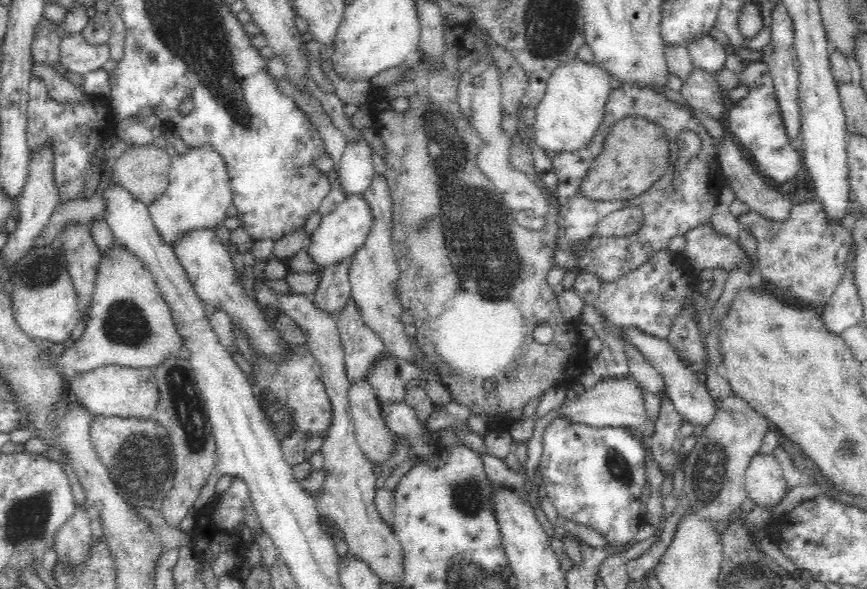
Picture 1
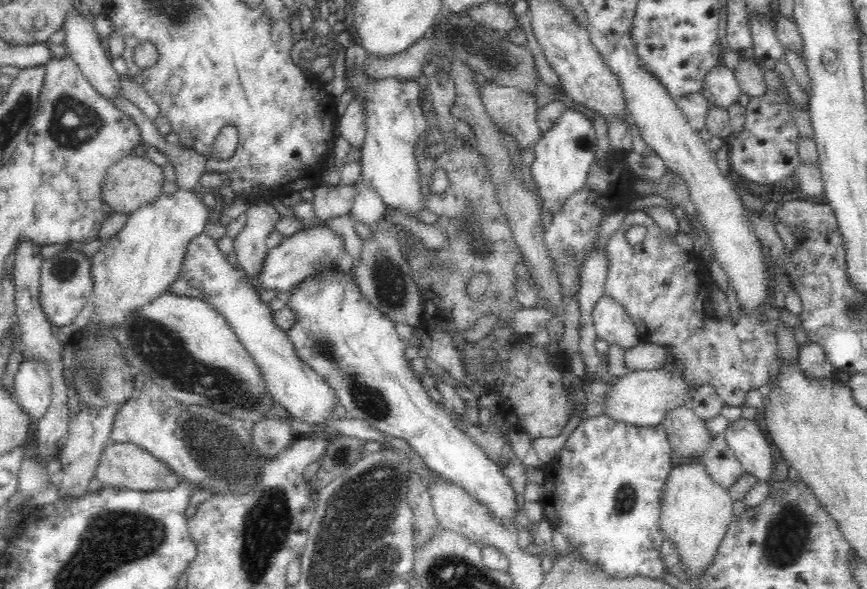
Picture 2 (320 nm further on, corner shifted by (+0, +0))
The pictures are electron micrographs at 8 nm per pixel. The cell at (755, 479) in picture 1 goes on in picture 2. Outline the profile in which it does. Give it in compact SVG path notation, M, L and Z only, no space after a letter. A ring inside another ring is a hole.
M740 418L729 424L724 434L745 474L749 474L757 482L771 483L774 460L770 442L760 426L755 421Z

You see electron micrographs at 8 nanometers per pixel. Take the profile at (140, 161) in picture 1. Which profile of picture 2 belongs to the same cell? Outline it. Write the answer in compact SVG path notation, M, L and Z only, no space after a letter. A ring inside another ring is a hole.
M130 154L109 166L102 183L101 198L112 211L130 214L143 204L152 202L162 193L165 181L163 168L158 163L152 162L145 155Z

